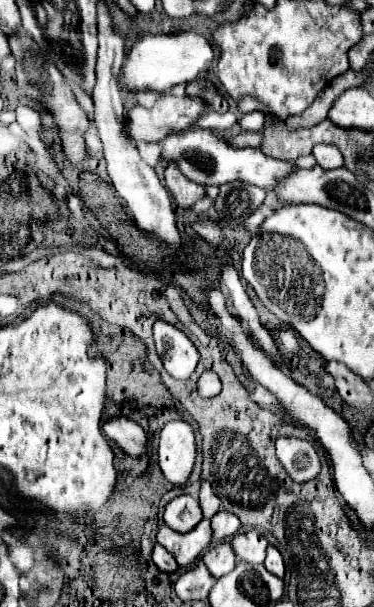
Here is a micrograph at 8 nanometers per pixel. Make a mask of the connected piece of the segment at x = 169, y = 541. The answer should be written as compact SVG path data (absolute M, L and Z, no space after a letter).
M203 519L193 531L183 533L183 535L169 529L167 525L161 525L159 533L157 533L157 543L165 545L165 549L169 549L173 553L179 567L187 567L199 557L199 553L203 549L209 547L211 537L213 537L211 521Z

